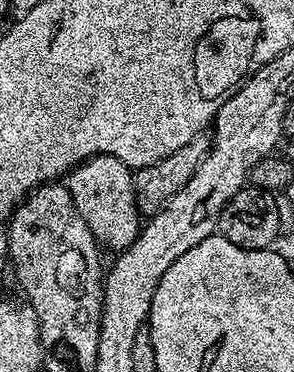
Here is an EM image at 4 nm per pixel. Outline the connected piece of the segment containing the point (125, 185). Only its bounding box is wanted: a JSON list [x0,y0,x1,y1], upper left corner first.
[65,154,141,252]

